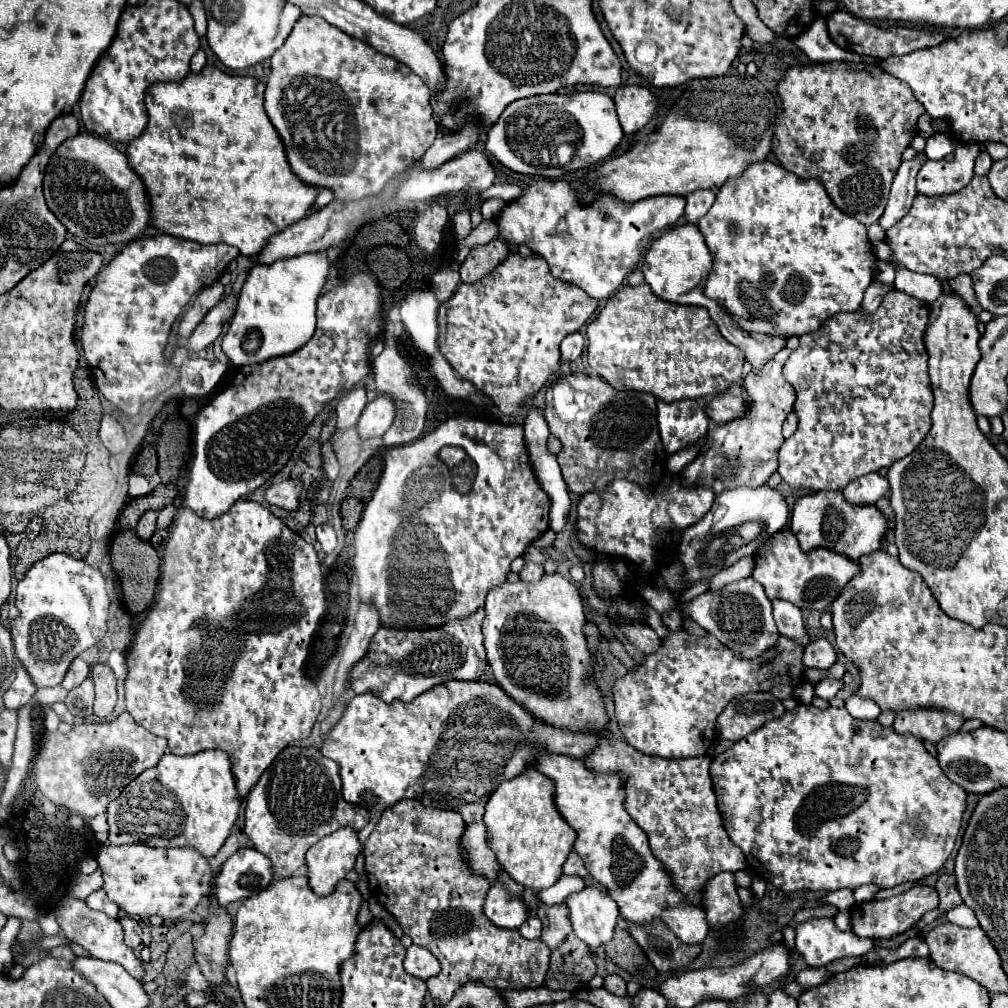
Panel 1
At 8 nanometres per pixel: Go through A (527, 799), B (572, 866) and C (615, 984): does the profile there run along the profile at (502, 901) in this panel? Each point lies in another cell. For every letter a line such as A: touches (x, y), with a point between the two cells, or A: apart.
A: touches (513, 878)
B: apart
C: apart

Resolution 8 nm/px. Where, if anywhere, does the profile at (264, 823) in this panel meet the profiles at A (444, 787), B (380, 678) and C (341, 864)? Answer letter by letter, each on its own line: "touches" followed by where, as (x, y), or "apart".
A: touches (341, 783)
B: apart
C: touches (328, 834)

